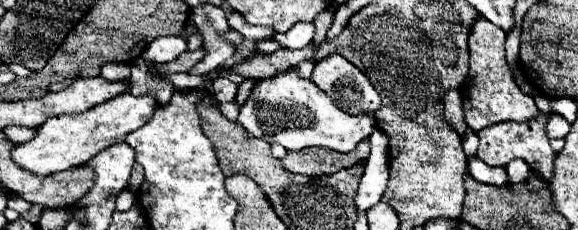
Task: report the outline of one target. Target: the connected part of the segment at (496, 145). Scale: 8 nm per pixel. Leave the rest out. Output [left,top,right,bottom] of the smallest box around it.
[477,95,555,179]

